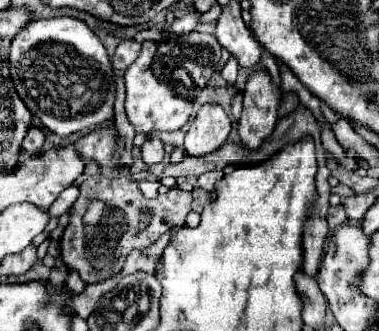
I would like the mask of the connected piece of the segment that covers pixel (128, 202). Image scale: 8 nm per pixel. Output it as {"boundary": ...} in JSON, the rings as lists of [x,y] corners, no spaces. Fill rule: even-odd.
{"boundary":[[[131,178],[87,180],[79,188],[81,194],[73,204],[71,222],[61,236],[61,258],[67,268],[77,270],[87,284],[101,282],[119,274],[131,250],[151,248],[163,232],[173,228],[185,228],[185,216],[191,212],[193,196],[191,192],[183,192],[179,188],[169,190],[167,194],[159,194],[155,200],[143,198],[137,182]],[[143,210],[151,214],[151,220],[141,230],[139,218]]]}

